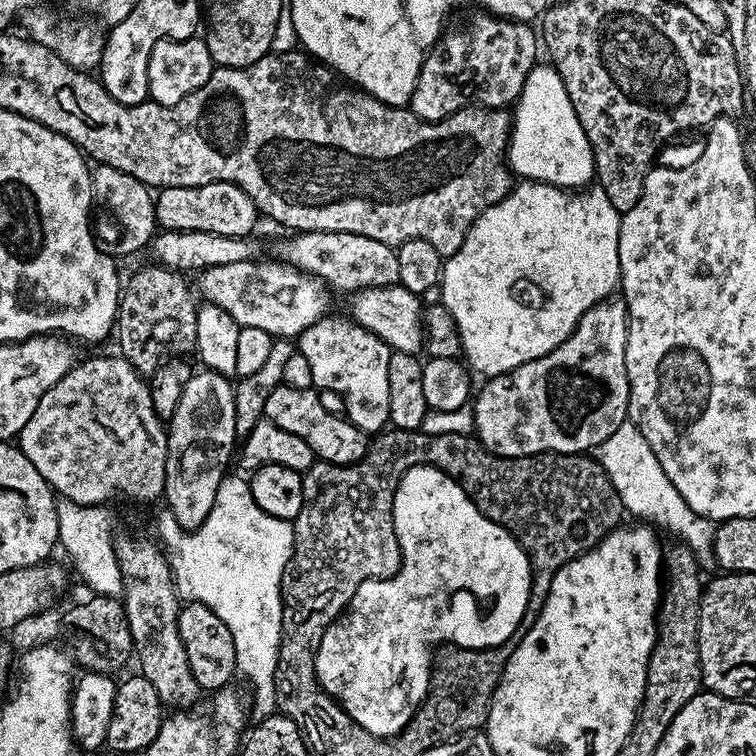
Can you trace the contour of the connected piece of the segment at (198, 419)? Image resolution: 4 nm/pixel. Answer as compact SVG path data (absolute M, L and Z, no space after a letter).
M207 370L193 371L190 382L182 390L182 398L178 398L178 410L167 421L168 453L162 500L168 503L167 511L174 514L178 526L186 530L200 528L206 522L210 510L214 510L218 486L229 475L228 463L234 460L238 448L235 393L229 377Z

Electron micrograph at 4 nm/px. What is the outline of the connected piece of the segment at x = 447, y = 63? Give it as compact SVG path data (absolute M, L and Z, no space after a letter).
M475 10L464 16L456 25L445 31L436 45L424 59L422 70L418 74L418 82L414 86L414 94L410 101L410 111L419 120L444 120L459 108L469 107L470 102L481 108L504 108L515 105L520 99L526 78L530 70L536 67L538 57L538 36L532 33L533 25L518 20L506 20L503 16L494 16L487 10Z

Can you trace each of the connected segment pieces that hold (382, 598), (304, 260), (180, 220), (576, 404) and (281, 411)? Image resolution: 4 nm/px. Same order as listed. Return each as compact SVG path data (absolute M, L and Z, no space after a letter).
M419 464L406 470L400 479L398 490L394 494L394 530L400 547L400 569L385 580L367 580L354 590L354 598L350 598L348 607L336 617L334 623L328 627L326 634L322 634L322 642L318 646L316 655L316 677L325 692L333 700L344 705L344 708L370 734L381 738L391 738L400 735L400 731L408 725L410 718L420 708L426 698L430 678L432 677L432 658L434 649L445 644L457 644L463 648L493 648L502 642L513 639L518 629L525 623L524 611L529 611L532 594L532 569L528 567L528 556L521 550L520 544L502 526L498 526L478 506L474 506L472 499L442 470L431 468L429 464Z
M296 232L280 248L279 259L300 272L317 276L329 289L345 294L359 292L362 288L382 288L398 281L396 248L374 238L349 232Z
M214 182L206 186L178 186L162 188L155 193L156 222L170 232L213 232L219 236L251 237L256 228L256 204L242 190L227 182Z
M609 298L602 301L601 304L594 305L590 310L586 310L586 314L582 314L582 318L578 322L578 326L570 334L570 338L566 338L566 342L562 342L550 354L546 354L537 360L526 362L514 370L502 373L500 376L485 379L483 381L484 385L481 388L479 385L478 391L475 393L474 399L470 404L476 439L483 444L486 451L493 452L495 456L533 456L539 452L588 454L593 450L599 449L600 443L606 438L610 438L610 434L614 434L614 430L618 430L618 426L622 426L628 420L628 375L626 374L627 333L628 311L626 310L623 299Z
M282 383L266 398L264 419L286 430L289 434L298 434L306 446L310 446L313 457L325 464L356 464L368 452L369 433L354 426L343 415L331 412L320 401L321 393L312 388L295 388Z

